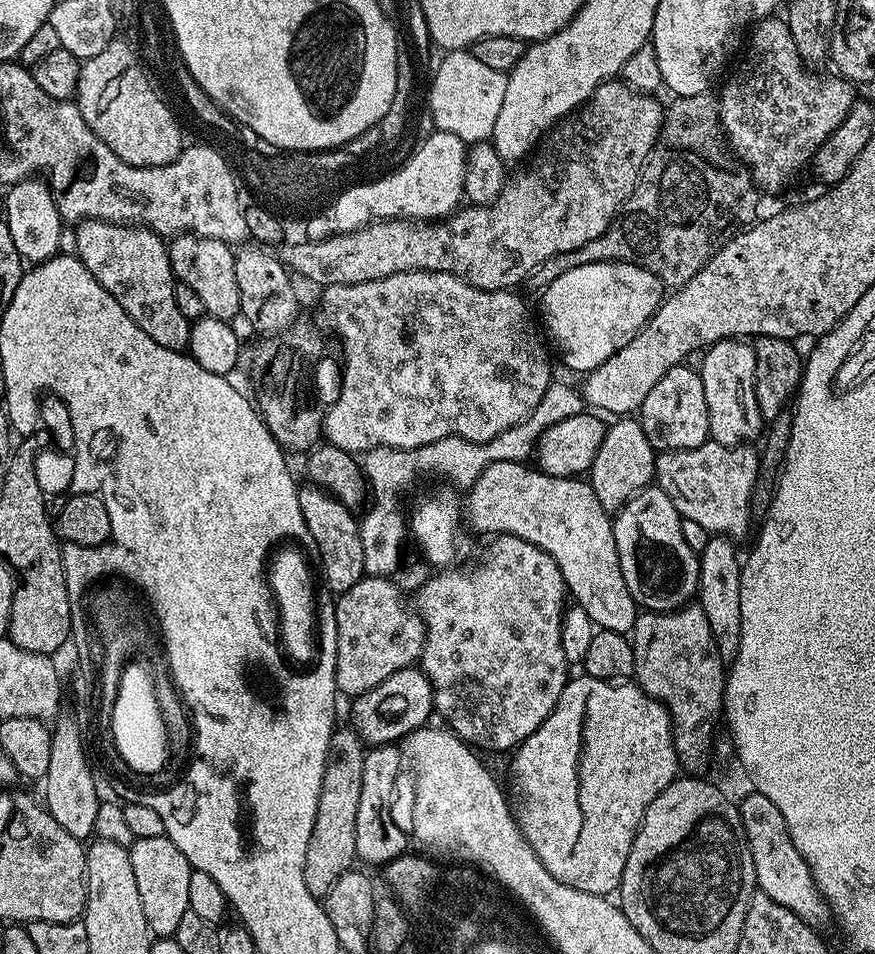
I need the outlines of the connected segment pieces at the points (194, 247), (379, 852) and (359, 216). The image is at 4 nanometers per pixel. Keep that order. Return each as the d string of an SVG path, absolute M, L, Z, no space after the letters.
M181 234L168 244L172 274L177 281L198 293L205 313L219 320L235 321L240 316L237 275L234 274L236 252L214 238Z
M378 744L369 747L362 766L362 794L358 798L358 819L354 821L354 846L356 860L385 866L406 852L410 836L396 825L392 803L396 800L396 783L400 780L402 752L396 744Z
M436 130L433 131L433 136L428 136L420 145L416 148L416 153L405 162L404 168L400 168L397 172L392 172L389 176L384 176L381 180L376 180L373 184L356 184L345 187L343 191L337 195L334 203L330 208L330 220L334 225L337 233L342 232L355 232L357 228L365 228L368 224L371 224L373 220L391 220L393 218L403 218L405 220L414 220L417 222L439 222L452 215L461 207L462 197L464 194L464 171L466 170L466 145L463 140L458 139L454 134L446 134L445 132Z

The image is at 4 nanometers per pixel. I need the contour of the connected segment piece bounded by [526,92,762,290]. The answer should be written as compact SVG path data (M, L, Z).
M703 92L677 96L671 102L646 171L612 225L594 242L546 258L528 275L527 287L543 290L574 266L621 260L650 270L665 289L675 290L690 282L726 241L757 219L756 207L762 196L746 165L732 155L722 139L717 97Z

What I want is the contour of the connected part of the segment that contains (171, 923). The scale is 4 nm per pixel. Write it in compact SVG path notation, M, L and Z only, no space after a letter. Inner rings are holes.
M166 835L133 839L128 853L130 866L134 866L134 878L138 881L138 894L142 897L142 914L146 914L148 929L156 938L175 937L182 922L182 914L189 911L189 883L194 871L191 862Z

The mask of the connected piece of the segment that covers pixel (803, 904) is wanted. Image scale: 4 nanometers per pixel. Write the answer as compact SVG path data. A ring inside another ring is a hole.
M755 790L749 793L744 801L739 801L738 807L746 842L750 846L750 858L754 858L757 889L774 898L774 902L780 906L786 906L786 910L794 910L794 914L798 914L798 918L802 918L810 927L823 929L823 924L833 919L832 910L818 890L810 866L806 866L806 858L798 854L798 846L794 846L794 838L790 838L786 818L782 818L778 806L774 806L766 794Z

